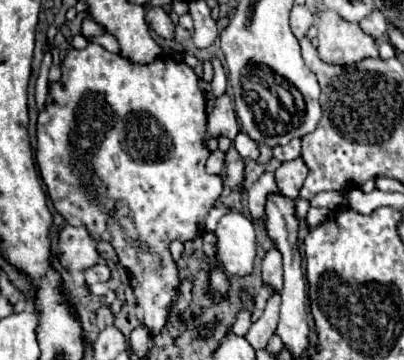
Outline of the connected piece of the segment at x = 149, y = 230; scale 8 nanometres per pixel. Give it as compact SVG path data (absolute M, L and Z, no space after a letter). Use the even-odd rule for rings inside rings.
M89 42L83 50L71 50L61 62L61 70L63 76L51 86L47 106L37 122L37 164L41 178L49 188L47 192L55 210L63 218L81 218L91 232L113 244L121 264L131 276L131 288L145 312L145 326L159 334L177 298L179 284L169 244L173 240L193 240L223 190L223 180L205 172L205 162L211 154L205 144L205 94L199 88L195 70L185 62L159 56L149 64L137 64L107 52L95 42Z

